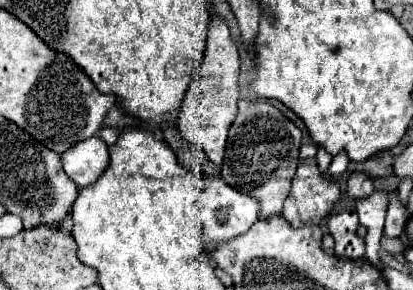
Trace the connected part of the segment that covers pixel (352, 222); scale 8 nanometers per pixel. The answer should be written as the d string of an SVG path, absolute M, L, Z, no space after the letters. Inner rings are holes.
M351 210L335 212L327 218L329 234L335 238L335 254L341 258L361 258L365 254L365 242L357 236L357 214Z

